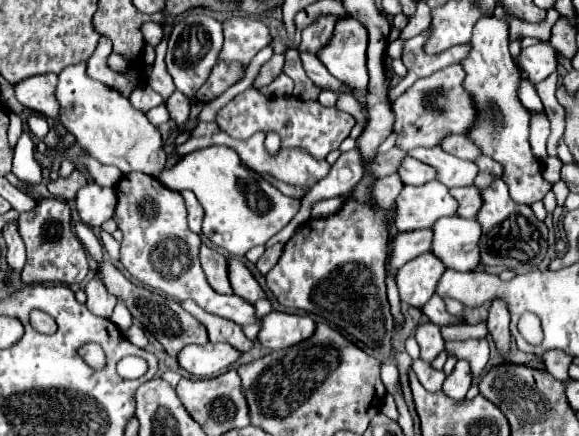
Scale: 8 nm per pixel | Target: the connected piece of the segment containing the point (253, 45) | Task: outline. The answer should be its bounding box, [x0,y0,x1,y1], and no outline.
[217,16,271,68]

